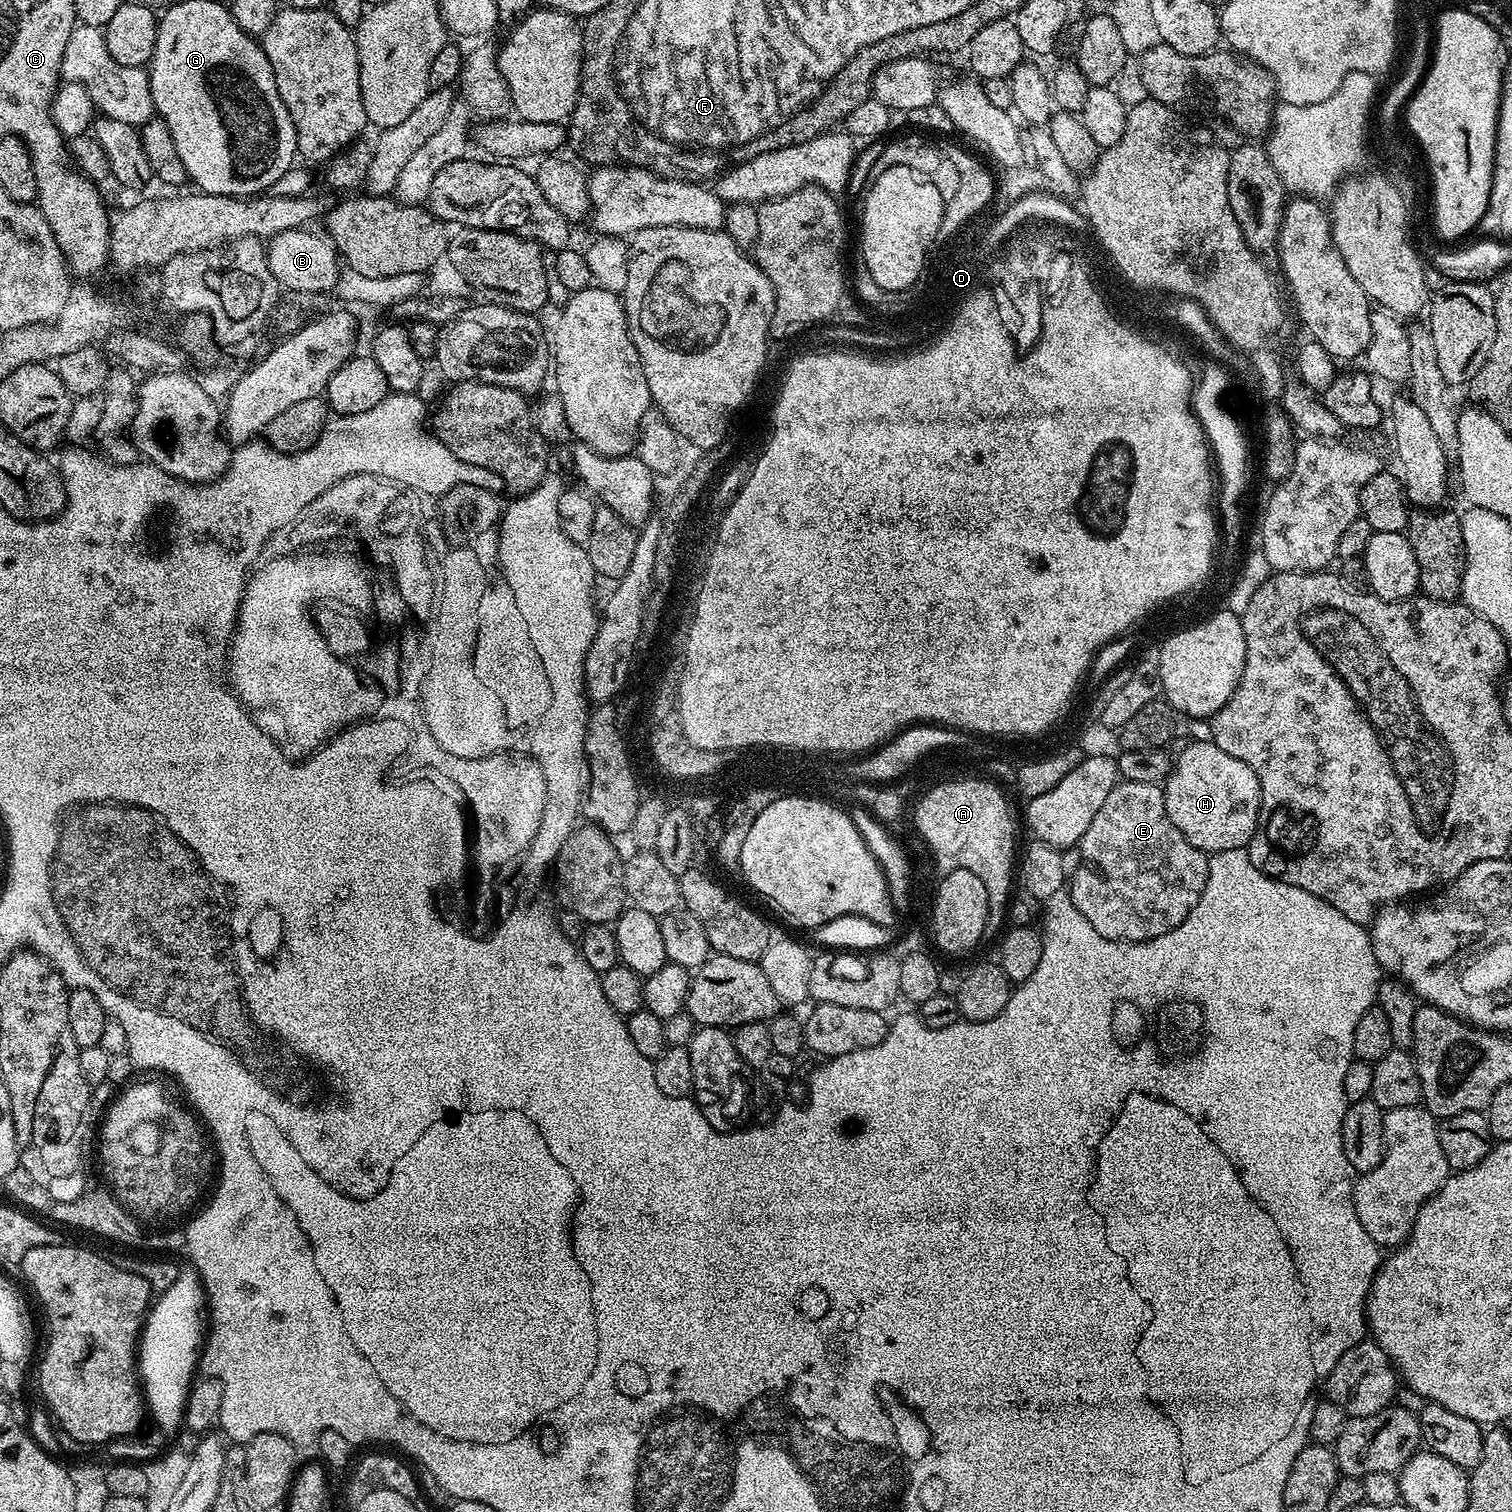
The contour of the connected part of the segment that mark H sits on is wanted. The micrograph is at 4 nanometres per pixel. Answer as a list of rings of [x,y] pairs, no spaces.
[[[1211,739],[1196,740],[1193,744],[1186,745],[1180,753],[1175,753],[1172,772],[1162,787],[1166,814],[1170,818],[1170,822],[1174,822],[1174,826],[1178,826],[1178,830],[1182,830],[1182,838],[1186,838],[1186,842],[1190,842],[1190,846],[1211,854],[1222,850],[1244,848],[1252,841],[1260,818],[1258,778],[1254,774],[1254,770],[1250,770],[1250,766],[1246,766],[1246,762],[1238,762],[1238,758],[1226,754],[1226,750],[1218,750],[1218,746],[1213,744]]]

